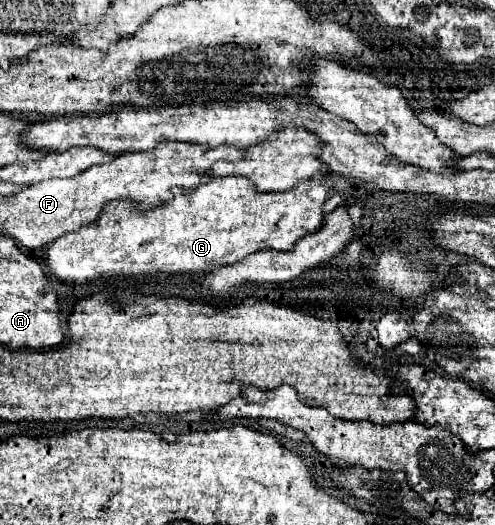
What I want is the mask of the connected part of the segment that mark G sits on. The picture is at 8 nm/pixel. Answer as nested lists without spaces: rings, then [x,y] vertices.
[[[217,177],[217,179],[209,179],[207,183],[203,183],[201,187],[193,187],[193,191],[175,191],[173,199],[169,199],[169,203],[161,203],[157,207],[151,207],[147,211],[139,211],[139,203],[129,203],[127,199],[117,199],[117,203],[109,203],[109,207],[105,207],[105,211],[101,211],[101,215],[97,217],[97,221],[81,227],[79,231],[73,233],[65,233],[59,239],[55,239],[53,243],[47,245],[47,265],[49,269],[61,279],[61,281],[71,281],[71,283],[87,283],[91,279],[103,277],[103,275],[147,275],[147,273],[181,273],[181,271],[215,271],[221,265],[233,265],[241,259],[245,259],[251,253],[263,251],[263,249],[277,249],[277,251],[291,251],[297,243],[297,239],[301,239],[307,233],[313,233],[321,227],[323,221],[323,213],[321,213],[321,205],[327,199],[327,189],[321,181],[317,179],[309,179],[305,183],[297,183],[295,189],[283,191],[283,193],[257,193],[253,191],[253,185],[249,183],[247,177]]]

